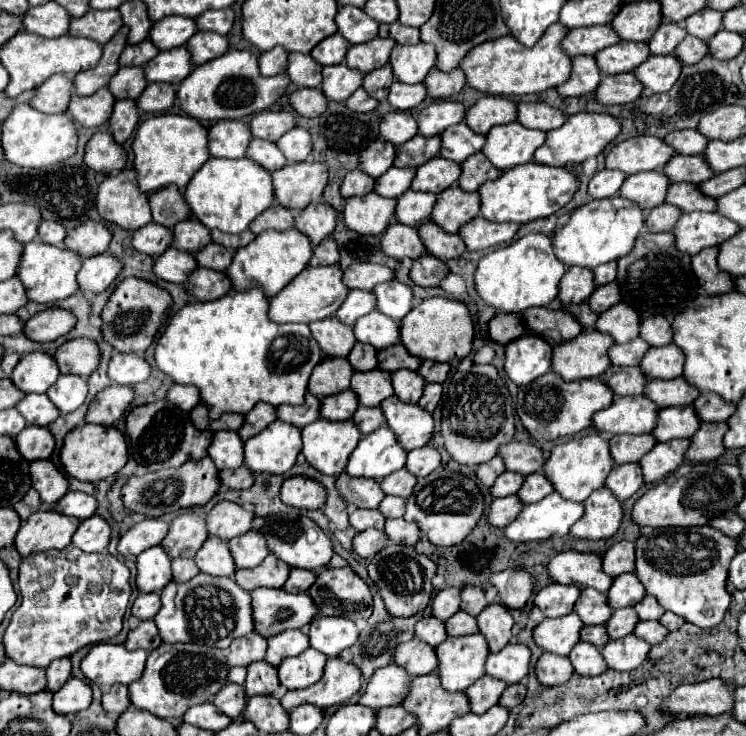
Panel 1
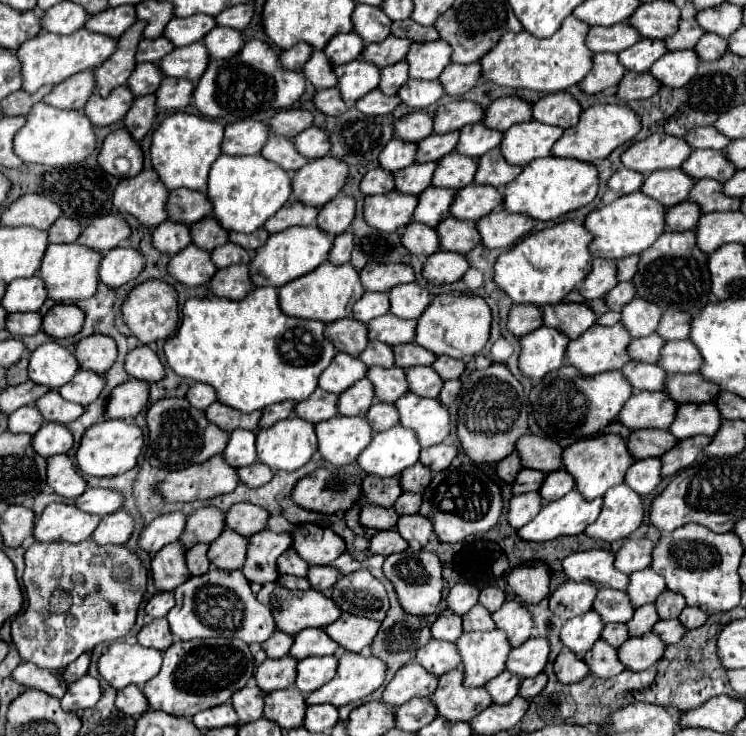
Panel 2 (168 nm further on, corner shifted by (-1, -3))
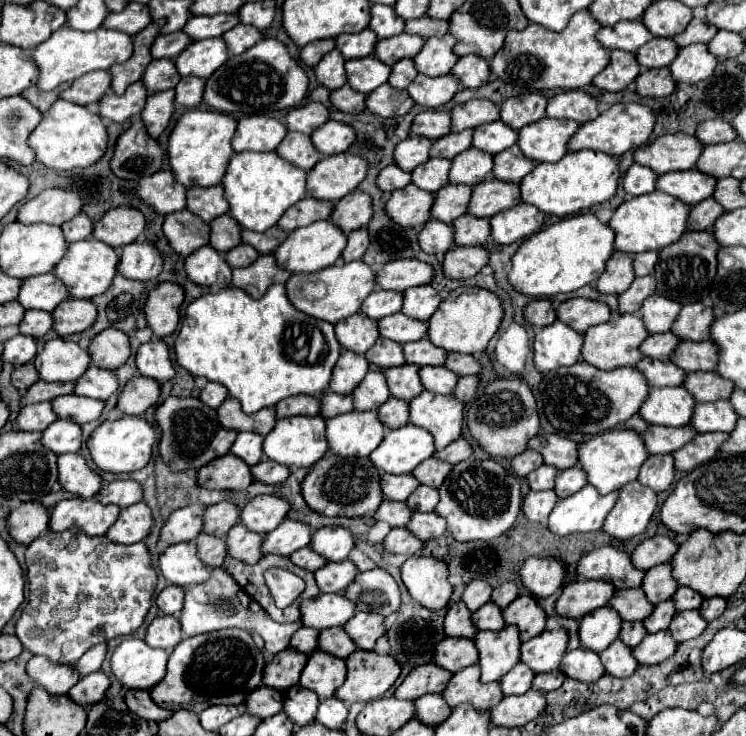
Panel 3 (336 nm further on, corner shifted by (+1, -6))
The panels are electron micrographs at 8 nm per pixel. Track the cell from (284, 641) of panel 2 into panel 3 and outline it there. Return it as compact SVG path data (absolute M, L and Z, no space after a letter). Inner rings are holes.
M299 628L295 634L293 634L293 638L291 638L291 648L293 650L301 650L301 652L305 652L305 654L311 654L313 650L317 650L317 634L319 634L319 630L315 630L315 628Z

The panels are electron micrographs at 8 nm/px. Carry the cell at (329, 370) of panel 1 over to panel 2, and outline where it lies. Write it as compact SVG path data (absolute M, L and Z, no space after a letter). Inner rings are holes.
M337 353L335 359L331 361L331 367L327 367L327 371L323 371L323 375L319 377L319 387L339 395L345 389L349 389L355 381L363 379L365 373L367 365L359 357Z

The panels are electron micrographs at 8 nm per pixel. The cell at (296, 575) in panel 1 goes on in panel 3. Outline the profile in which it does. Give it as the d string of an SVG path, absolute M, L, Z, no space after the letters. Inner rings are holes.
M345 560L345 562L327 562L323 568L315 572L315 580L321 592L341 592L347 588L347 584L353 582L357 574L357 568Z

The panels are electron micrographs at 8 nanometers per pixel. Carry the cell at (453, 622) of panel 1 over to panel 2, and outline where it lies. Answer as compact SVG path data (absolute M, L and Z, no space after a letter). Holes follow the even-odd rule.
M475 605L467 615L463 615L463 631L493 631L495 623L491 619L491 613L483 605Z

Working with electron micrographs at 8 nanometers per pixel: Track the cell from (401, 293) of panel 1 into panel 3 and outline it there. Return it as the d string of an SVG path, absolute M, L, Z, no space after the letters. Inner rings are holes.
M417 286L403 292L403 310L407 316L427 322L441 302L439 292L433 286Z

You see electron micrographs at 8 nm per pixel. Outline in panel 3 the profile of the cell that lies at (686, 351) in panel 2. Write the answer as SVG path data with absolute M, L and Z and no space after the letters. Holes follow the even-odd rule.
M681 340L671 354L671 362L681 370L689 372L707 372L717 366L717 346L711 340L705 342L689 342Z

